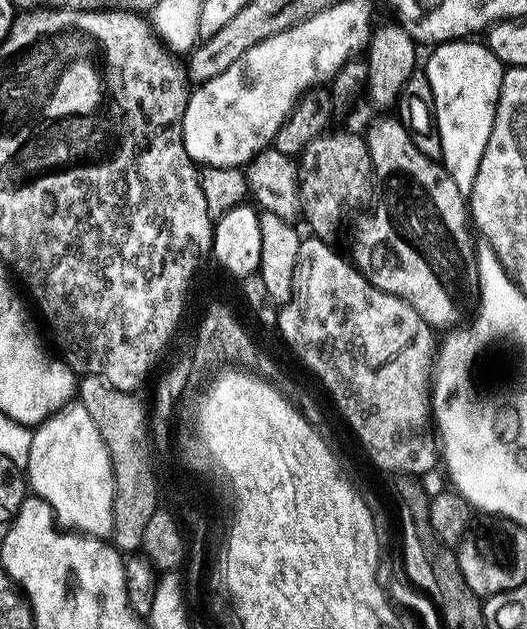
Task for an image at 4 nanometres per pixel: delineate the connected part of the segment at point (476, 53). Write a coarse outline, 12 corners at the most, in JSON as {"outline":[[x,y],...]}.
{"outline":[[487,43],[431,49],[444,168],[471,193],[505,65]]}

